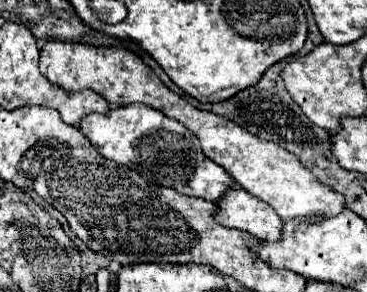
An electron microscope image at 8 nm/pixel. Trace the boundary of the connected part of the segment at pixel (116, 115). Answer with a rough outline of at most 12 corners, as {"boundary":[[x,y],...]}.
{"boundary":[[143,103],[89,113],[103,157],[217,203],[235,179]]}

